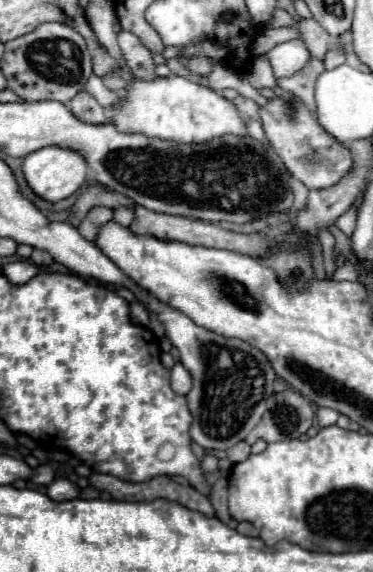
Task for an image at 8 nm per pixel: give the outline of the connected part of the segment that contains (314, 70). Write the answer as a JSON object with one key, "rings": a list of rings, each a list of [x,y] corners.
{"rings":[[[312,58],[310,64],[294,74],[292,78],[282,78],[278,80],[278,86],[282,90],[288,90],[290,94],[294,94],[298,100],[302,100],[306,104],[306,108],[316,116],[316,102],[314,102],[314,86],[318,76],[324,72],[324,64],[318,58]]]}

